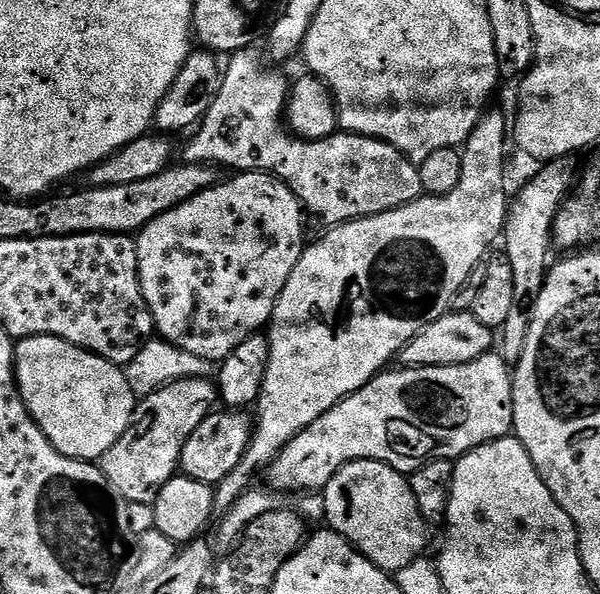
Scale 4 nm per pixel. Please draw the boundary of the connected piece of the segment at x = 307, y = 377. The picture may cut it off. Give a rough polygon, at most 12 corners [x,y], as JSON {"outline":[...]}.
{"outline":[[510,119],[452,192],[326,229],[267,327],[230,510],[454,309],[502,237]]}

